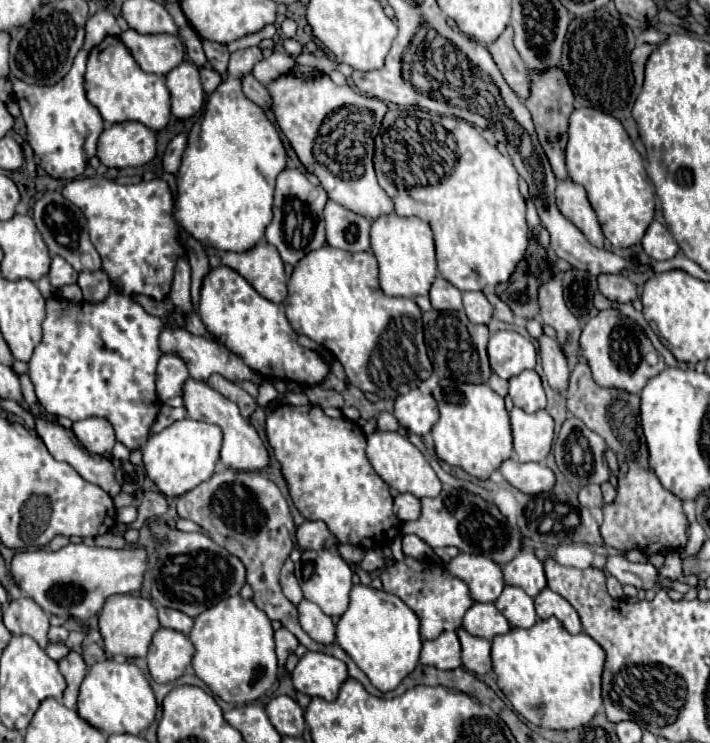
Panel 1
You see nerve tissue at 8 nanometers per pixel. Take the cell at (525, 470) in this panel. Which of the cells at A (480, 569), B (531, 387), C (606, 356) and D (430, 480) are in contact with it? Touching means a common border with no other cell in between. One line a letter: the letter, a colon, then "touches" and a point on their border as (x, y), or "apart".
A: apart
B: apart
C: apart
D: apart

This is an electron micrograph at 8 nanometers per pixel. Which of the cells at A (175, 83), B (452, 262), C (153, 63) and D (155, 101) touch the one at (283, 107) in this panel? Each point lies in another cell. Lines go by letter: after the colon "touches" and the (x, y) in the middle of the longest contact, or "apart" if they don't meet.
A: apart
B: touches (373, 161)
C: apart
D: apart

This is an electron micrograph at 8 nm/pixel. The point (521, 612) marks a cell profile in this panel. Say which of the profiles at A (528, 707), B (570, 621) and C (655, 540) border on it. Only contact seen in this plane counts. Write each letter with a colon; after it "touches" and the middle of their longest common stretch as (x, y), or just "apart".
A: touches (527, 627)
B: touches (535, 609)
C: apart

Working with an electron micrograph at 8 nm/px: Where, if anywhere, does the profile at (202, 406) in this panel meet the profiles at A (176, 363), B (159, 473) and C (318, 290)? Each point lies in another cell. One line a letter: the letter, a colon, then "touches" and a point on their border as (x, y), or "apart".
A: touches (183, 386)
B: touches (218, 427)
C: apart

